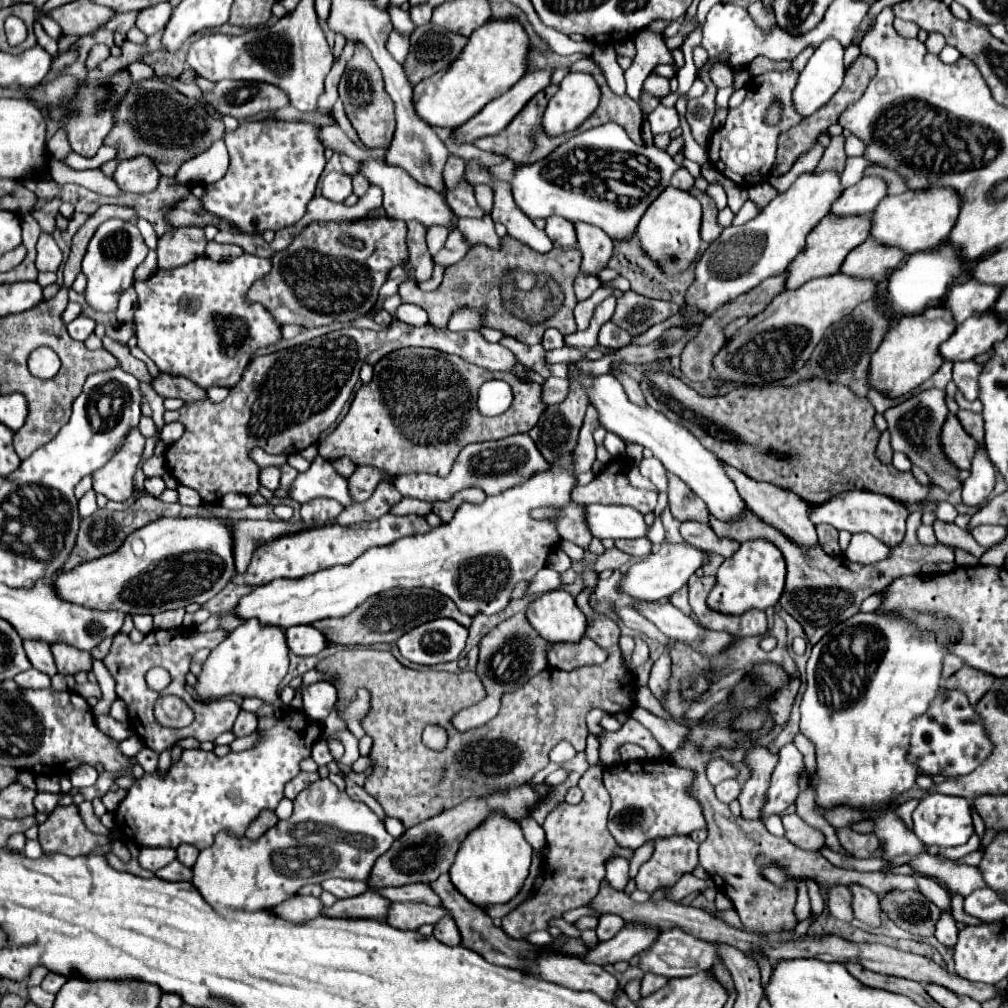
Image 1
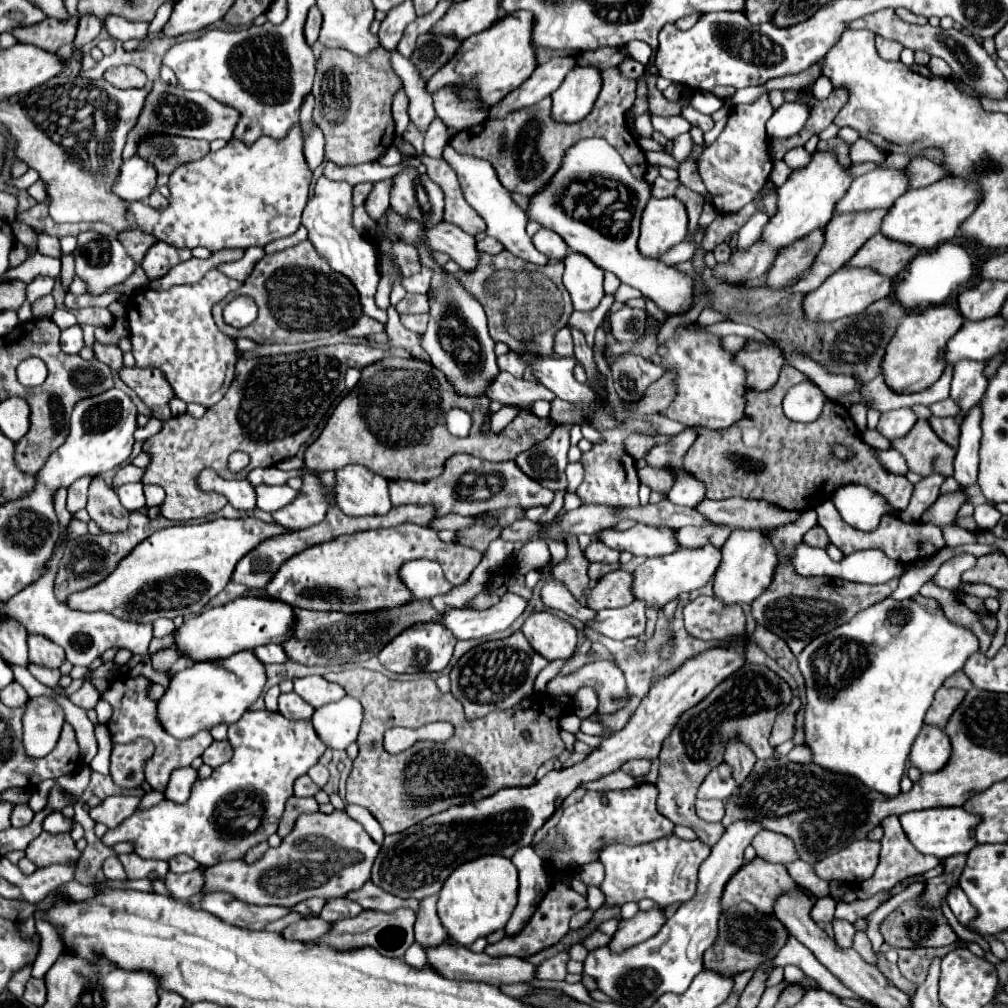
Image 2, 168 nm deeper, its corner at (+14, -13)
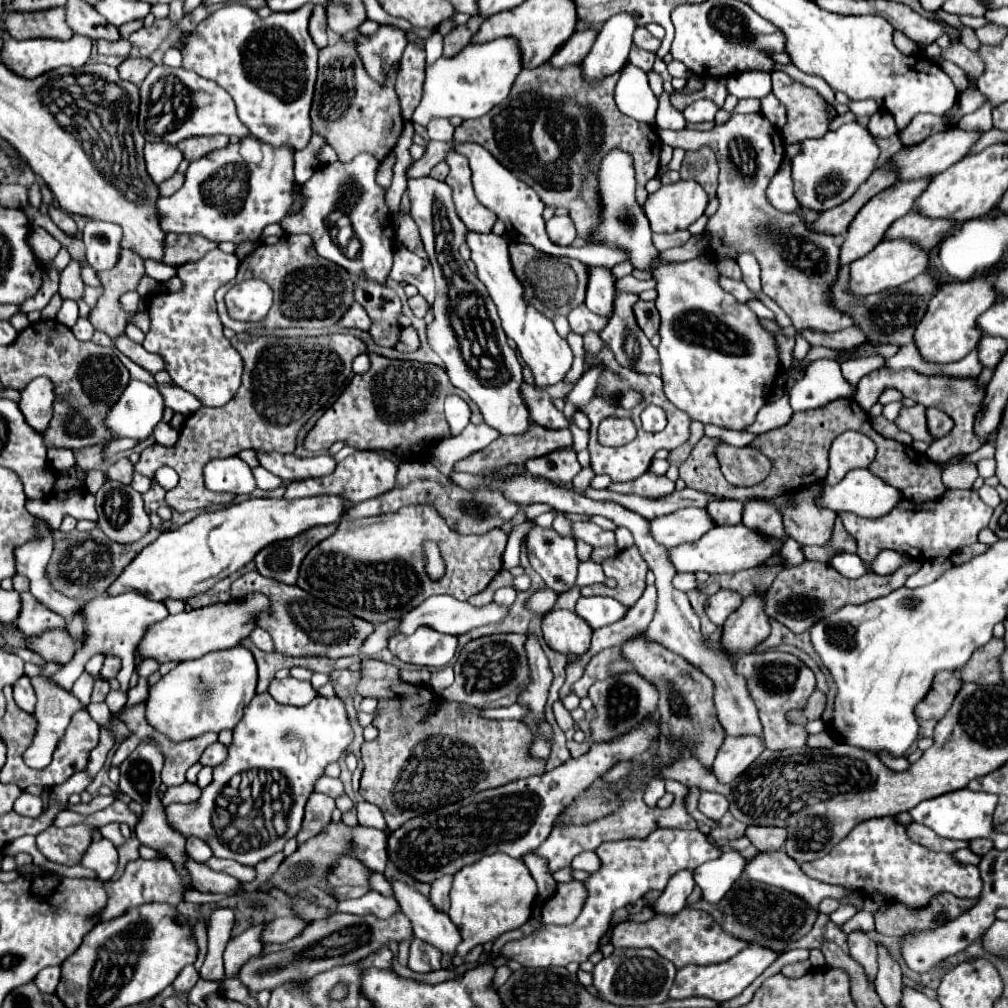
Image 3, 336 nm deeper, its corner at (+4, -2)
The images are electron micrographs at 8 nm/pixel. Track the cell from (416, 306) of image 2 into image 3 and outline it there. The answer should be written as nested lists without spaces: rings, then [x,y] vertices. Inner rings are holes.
[[[422,295],[410,297],[410,299],[408,299],[408,305],[410,305],[410,309],[412,309],[412,313],[414,313],[416,317],[424,317],[426,311],[428,311],[428,303],[426,303],[426,299],[424,299]]]

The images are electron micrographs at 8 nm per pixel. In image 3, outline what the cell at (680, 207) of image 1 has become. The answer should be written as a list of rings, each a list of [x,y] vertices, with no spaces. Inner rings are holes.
[[[696,181],[662,185],[644,203],[646,217],[654,233],[674,233],[688,229],[706,209],[708,195]]]

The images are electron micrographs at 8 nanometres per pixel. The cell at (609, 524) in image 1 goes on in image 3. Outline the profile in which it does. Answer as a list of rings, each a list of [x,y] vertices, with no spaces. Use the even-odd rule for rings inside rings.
[[[688,507],[650,521],[652,537],[666,547],[694,543],[712,527],[716,527],[716,523],[710,519],[708,511],[696,507]]]

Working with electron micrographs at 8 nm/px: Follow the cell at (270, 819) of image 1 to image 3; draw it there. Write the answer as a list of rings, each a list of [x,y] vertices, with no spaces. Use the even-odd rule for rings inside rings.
[[[279,851],[278,853],[270,857],[270,859],[266,859],[266,861],[260,861],[260,863],[255,866],[256,879],[248,883],[248,885],[241,885],[241,889],[249,893],[257,891],[257,888],[261,883],[266,882],[272,877],[283,859],[283,851]]]

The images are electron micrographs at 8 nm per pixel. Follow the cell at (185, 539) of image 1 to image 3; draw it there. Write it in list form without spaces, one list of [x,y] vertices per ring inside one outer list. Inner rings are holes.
[[[340,495],[306,497],[306,499],[246,499],[214,513],[202,513],[176,531],[162,533],[152,545],[122,571],[110,587],[110,595],[138,591],[152,601],[168,597],[188,599],[206,591],[208,585],[232,575],[266,545],[282,539],[292,539],[302,531],[318,525],[332,525],[348,511],[348,501]]]

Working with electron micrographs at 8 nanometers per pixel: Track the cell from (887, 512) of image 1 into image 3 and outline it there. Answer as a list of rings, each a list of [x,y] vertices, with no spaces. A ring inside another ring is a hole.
[[[948,489],[940,499],[928,503],[902,499],[902,503],[898,503],[890,513],[882,515],[882,519],[866,519],[854,513],[840,513],[838,517],[842,519],[846,531],[856,539],[858,557],[866,563],[874,561],[878,551],[884,549],[894,549],[918,561],[928,561],[934,557],[950,557],[954,551],[976,543],[978,533],[992,517],[992,507],[988,507],[976,491]]]

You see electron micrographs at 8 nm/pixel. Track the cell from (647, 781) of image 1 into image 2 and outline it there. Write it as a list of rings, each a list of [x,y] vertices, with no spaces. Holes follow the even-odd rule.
[[[644,782],[628,790],[588,790],[580,802],[564,808],[558,830],[566,838],[566,848],[552,854],[552,866],[568,870],[584,866],[588,862],[596,862],[600,850],[604,850],[604,846],[608,844],[638,846],[670,836],[674,834],[674,822],[670,822],[656,810],[656,786]],[[602,798],[606,798],[606,802]]]

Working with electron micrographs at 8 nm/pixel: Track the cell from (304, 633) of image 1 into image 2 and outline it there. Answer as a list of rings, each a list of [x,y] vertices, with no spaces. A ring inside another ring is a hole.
[[[266,644],[266,646],[258,646],[254,648],[254,654],[264,662],[264,664],[284,664],[288,662],[284,648],[280,644]]]

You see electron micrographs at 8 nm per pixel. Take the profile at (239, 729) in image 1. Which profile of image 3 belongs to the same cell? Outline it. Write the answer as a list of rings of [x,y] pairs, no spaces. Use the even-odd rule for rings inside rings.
[[[212,743],[212,745],[208,745],[206,749],[204,749],[204,753],[202,753],[202,757],[200,757],[200,765],[208,765],[208,767],[216,767],[216,765],[220,765],[224,759],[226,759],[226,753],[228,753],[228,749],[222,745],[222,743]]]

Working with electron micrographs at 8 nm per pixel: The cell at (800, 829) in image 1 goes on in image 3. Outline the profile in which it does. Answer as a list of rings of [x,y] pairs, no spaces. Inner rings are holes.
[[[750,825],[750,827],[746,827],[744,835],[750,839],[750,843],[758,851],[782,849],[784,843],[786,843],[786,829],[780,829],[780,827],[756,827],[756,825]]]

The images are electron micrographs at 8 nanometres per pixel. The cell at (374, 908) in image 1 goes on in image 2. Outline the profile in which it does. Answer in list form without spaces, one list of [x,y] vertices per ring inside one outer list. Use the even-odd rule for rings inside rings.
[[[308,918],[308,920],[300,920],[296,924],[290,924],[282,936],[284,938],[296,938],[296,940],[302,940],[302,942],[310,942],[310,940],[318,940],[322,938],[324,934],[328,934],[328,930],[332,928],[332,922],[324,922],[322,918]]]

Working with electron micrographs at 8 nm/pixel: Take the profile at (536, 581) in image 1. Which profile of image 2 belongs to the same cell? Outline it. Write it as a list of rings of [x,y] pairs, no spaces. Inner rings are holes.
[[[506,592],[502,600],[488,610],[452,610],[444,614],[442,626],[448,628],[456,638],[482,638],[506,630],[528,606],[528,600]]]

